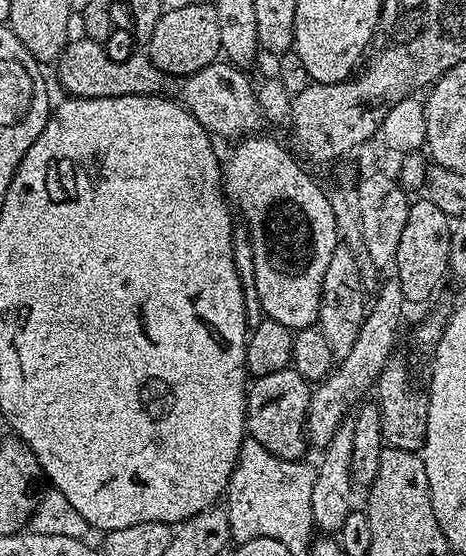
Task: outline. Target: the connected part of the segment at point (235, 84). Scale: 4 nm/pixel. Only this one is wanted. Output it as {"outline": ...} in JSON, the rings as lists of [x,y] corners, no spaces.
{"outline":[[[90,39],[72,40],[61,54],[63,61],[63,85],[73,97],[124,97],[125,95],[170,95],[184,105],[195,116],[197,123],[205,127],[212,138],[235,137],[242,139],[255,135],[265,125],[262,107],[258,103],[256,88],[246,77],[244,70],[226,59],[217,59],[201,71],[188,77],[169,77],[163,74],[142,52],[127,57],[124,61],[114,61],[103,50],[100,42]]]}

